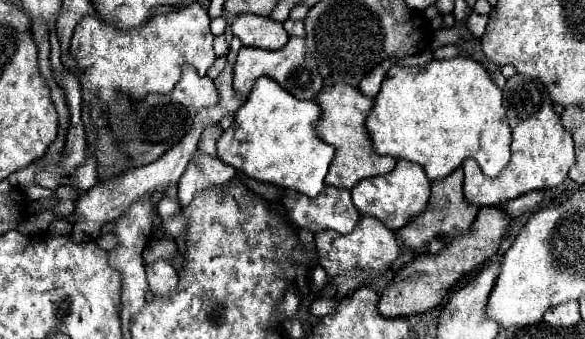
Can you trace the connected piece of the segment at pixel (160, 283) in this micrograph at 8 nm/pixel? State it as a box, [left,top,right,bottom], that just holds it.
[147,259,179,295]

